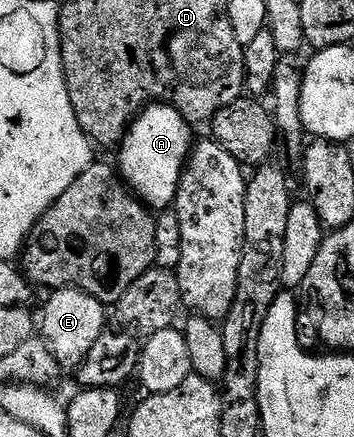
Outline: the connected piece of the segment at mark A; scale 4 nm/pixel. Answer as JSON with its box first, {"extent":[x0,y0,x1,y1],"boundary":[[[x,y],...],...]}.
{"extent":[118,103,194,213],"boundary":[[[149,103],[128,127],[118,148],[118,174],[131,192],[153,212],[161,213],[175,204],[180,175],[194,146],[193,128],[184,114],[169,103]]]}

